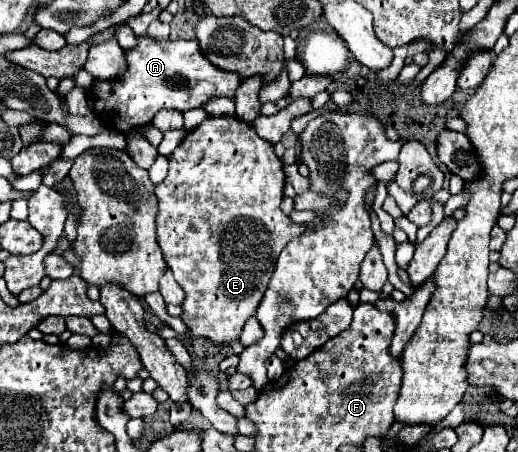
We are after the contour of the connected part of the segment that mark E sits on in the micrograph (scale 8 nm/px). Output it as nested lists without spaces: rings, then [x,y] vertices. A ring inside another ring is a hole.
[[[210,116],[198,128],[190,130],[168,158],[168,176],[162,184],[154,186],[160,202],[156,230],[166,264],[186,292],[182,320],[188,324],[192,336],[206,336],[218,344],[232,342],[240,336],[244,322],[254,316],[282,248],[310,226],[294,224],[280,209],[284,195],[282,162],[274,146],[264,142],[256,130],[252,130],[252,124],[240,118]]]

